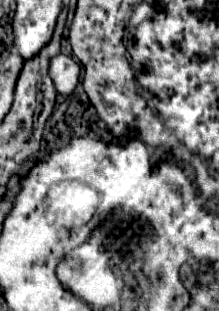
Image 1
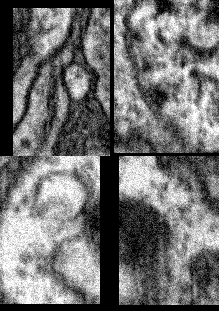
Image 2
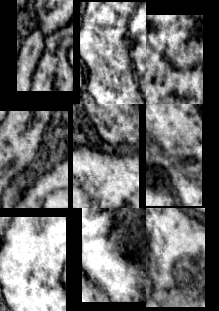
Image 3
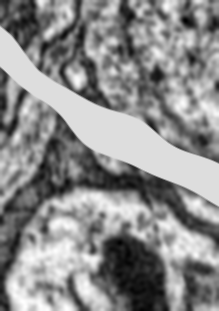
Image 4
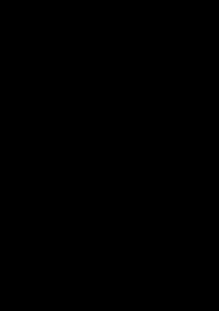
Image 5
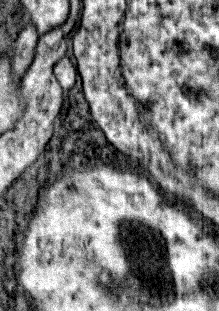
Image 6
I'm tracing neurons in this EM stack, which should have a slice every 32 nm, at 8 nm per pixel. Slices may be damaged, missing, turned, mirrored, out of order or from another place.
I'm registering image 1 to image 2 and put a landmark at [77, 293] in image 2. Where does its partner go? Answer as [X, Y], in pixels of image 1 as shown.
[87, 300]

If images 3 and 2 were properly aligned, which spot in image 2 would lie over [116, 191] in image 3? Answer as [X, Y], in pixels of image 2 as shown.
[133, 184]

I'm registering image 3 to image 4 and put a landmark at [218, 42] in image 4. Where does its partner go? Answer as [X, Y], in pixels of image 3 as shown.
[197, 81]

